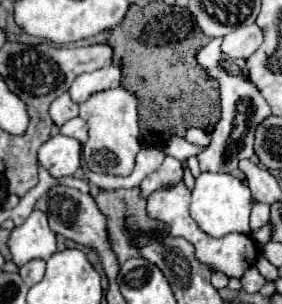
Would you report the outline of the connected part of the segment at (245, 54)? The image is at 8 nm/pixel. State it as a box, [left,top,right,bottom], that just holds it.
[221,24,263,60]

